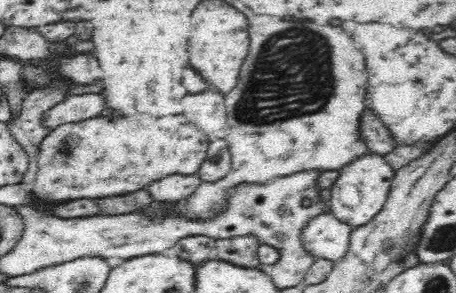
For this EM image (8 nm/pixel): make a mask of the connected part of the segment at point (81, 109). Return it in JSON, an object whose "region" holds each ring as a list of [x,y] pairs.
{"region":[[[84,93],[69,95],[52,106],[43,116],[43,125],[47,128],[58,127],[61,123],[103,117],[103,100],[96,94]]]}

